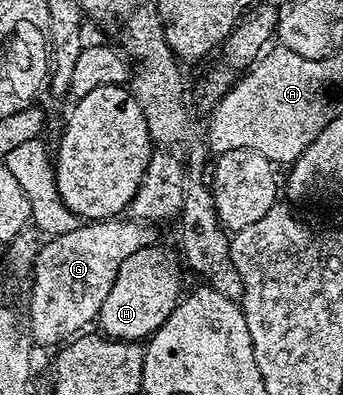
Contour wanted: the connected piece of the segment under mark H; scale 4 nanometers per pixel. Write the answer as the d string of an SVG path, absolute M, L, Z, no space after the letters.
M160 246L143 247L138 249L138 253L130 253L130 257L122 261L118 277L114 277L114 285L110 288L106 301L102 301L98 316L99 330L107 338L147 340L163 325L166 317L170 317L170 313L180 302L180 286L184 283L183 277L180 276L181 260L175 250L167 251Z

